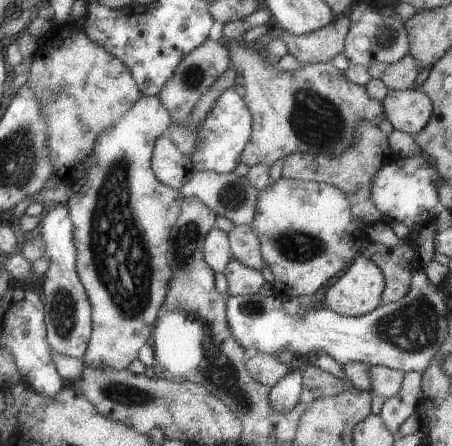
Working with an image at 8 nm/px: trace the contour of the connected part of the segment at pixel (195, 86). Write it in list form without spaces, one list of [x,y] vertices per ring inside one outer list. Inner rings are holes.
[[[205,40],[201,45],[197,45],[193,50],[190,50],[185,57],[182,58],[177,69],[174,70],[173,76],[167,82],[167,86],[163,88],[156,96],[170,111],[171,122],[167,128],[169,138],[177,145],[177,148],[190,158],[193,152],[194,144],[196,143],[196,125],[194,130],[185,130],[185,117],[189,114],[193,104],[199,97],[213,84],[216,78],[230,66],[230,55],[228,48],[218,42]]]

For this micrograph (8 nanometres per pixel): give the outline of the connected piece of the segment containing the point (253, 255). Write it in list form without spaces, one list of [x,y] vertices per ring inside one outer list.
[[[250,224],[235,225],[227,236],[230,244],[230,260],[237,260],[246,267],[261,272],[264,260],[260,253],[260,240]]]

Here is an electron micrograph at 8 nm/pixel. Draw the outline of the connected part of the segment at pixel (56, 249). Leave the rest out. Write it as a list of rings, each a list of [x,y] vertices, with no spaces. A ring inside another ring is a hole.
[[[53,203],[52,209],[42,216],[40,224],[42,237],[47,244],[43,257],[50,262],[47,274],[39,283],[46,304],[48,339],[55,352],[83,360],[94,333],[94,310],[78,273],[78,248],[70,206]]]

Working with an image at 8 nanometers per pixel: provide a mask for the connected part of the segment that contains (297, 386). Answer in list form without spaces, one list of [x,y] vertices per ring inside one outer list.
[[[291,369],[270,388],[268,403],[275,412],[286,413],[295,406],[301,392],[302,373]]]

